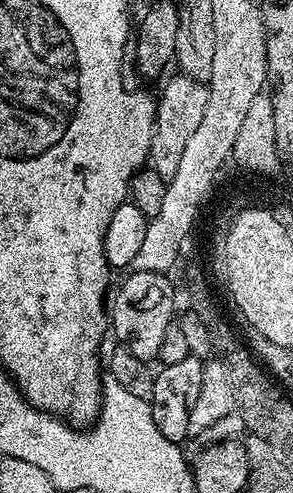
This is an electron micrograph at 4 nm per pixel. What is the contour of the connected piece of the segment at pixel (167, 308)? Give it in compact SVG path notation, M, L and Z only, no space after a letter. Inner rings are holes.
M128 271L119 289L114 289L109 304L109 328L119 339L122 347L128 348L137 358L148 362L159 360L161 342L165 342L165 330L173 327L176 319L175 288L171 276L161 272ZM115 296L115 301L114 300ZM172 319L172 320L171 320Z

